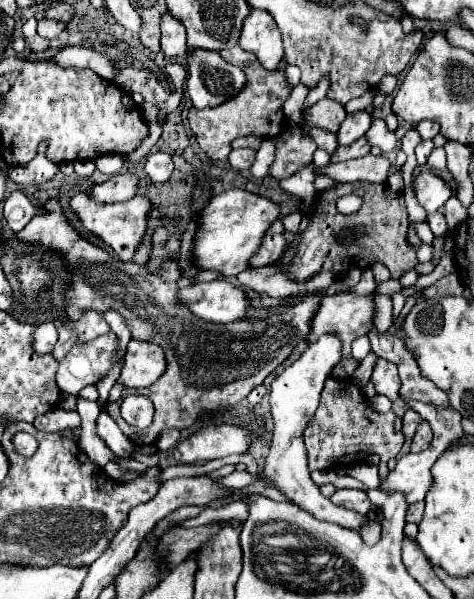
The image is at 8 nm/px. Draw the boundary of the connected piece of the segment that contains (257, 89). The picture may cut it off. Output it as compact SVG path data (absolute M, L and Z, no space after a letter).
M234 46L230 50L222 50L220 56L226 62L230 62L246 72L248 86L236 96L236 100L224 102L224 106L216 106L212 110L190 108L188 122L190 122L190 128L196 136L198 146L208 154L208 158L226 162L226 158L230 154L230 142L234 138L250 136L250 134L254 134L258 138L276 138L280 132L284 132L288 128L284 112L282 112L282 104L290 96L292 86L288 86L284 70L266 70L258 62L256 54L242 50L240 46Z

